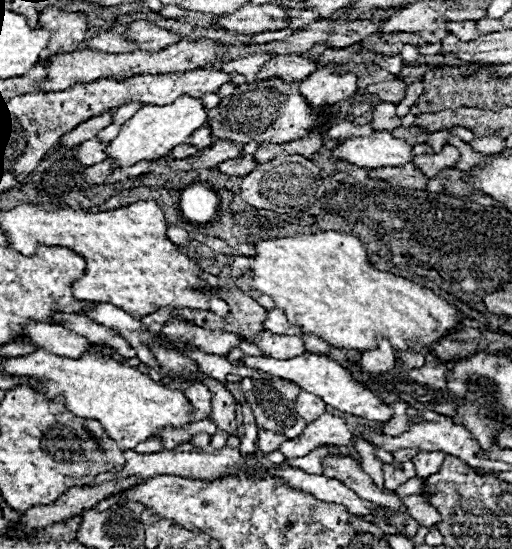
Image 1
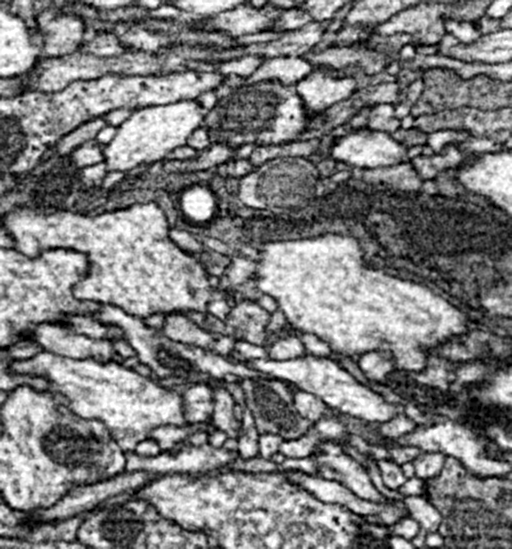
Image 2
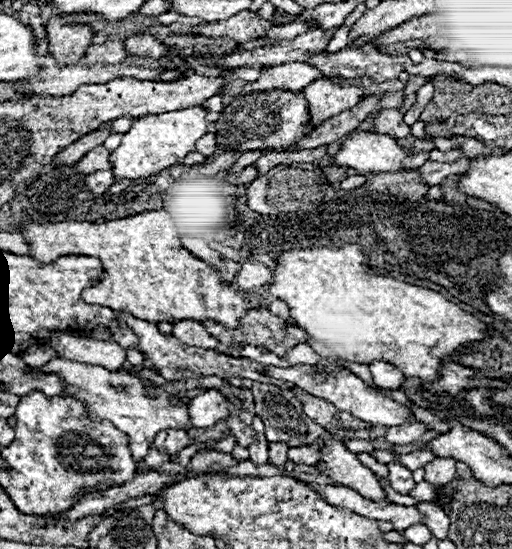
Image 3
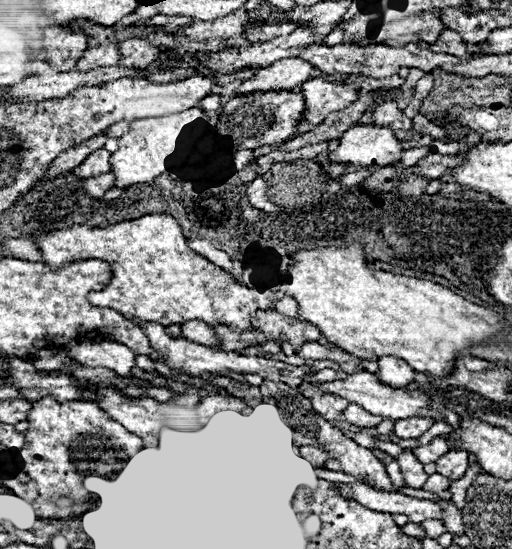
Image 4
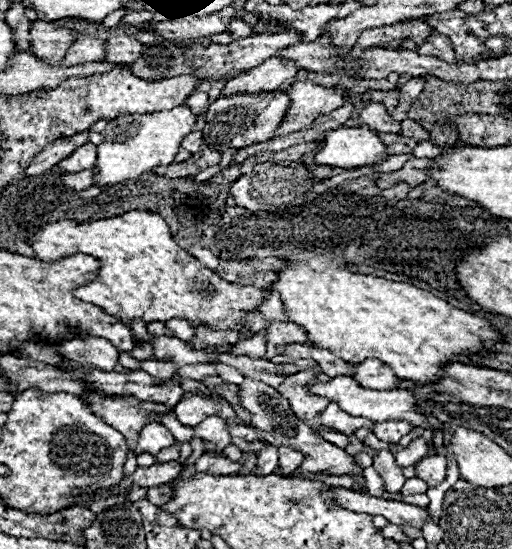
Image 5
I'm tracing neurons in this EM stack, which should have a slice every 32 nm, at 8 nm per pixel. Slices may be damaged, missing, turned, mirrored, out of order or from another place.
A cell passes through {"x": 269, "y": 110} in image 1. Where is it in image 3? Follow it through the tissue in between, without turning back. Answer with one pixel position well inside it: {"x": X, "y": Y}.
{"x": 262, "y": 120}

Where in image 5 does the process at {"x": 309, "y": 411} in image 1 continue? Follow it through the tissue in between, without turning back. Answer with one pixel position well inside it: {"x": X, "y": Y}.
{"x": 306, "y": 405}

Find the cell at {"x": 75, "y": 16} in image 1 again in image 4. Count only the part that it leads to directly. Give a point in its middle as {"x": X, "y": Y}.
{"x": 63, "y": 49}

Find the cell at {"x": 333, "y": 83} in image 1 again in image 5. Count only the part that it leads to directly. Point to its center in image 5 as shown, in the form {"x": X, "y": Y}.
{"x": 307, "y": 100}

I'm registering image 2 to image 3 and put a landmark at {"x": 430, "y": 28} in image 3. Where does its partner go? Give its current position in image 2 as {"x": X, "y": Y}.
{"x": 420, "y": 23}

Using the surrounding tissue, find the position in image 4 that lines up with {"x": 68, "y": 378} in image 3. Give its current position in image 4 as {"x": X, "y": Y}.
{"x": 77, "y": 381}

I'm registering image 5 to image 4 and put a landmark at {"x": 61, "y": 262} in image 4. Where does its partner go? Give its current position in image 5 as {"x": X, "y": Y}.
{"x": 46, "y": 254}

